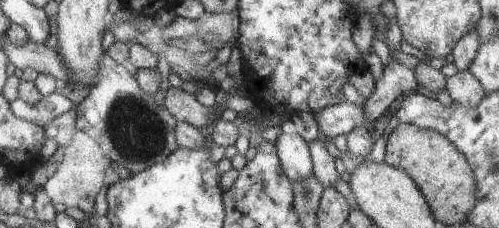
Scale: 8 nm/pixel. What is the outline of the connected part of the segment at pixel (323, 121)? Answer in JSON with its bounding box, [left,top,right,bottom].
[314,101,366,140]

